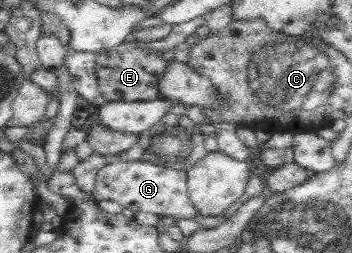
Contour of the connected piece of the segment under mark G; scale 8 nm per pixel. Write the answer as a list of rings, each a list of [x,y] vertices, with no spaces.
[[[117,159],[99,170],[95,182],[94,198],[99,202],[111,200],[117,202],[122,209],[134,213],[145,212],[157,216],[173,216],[174,219],[193,220],[198,215],[189,199],[187,191],[187,174],[185,171],[174,170],[145,161],[124,162]]]

